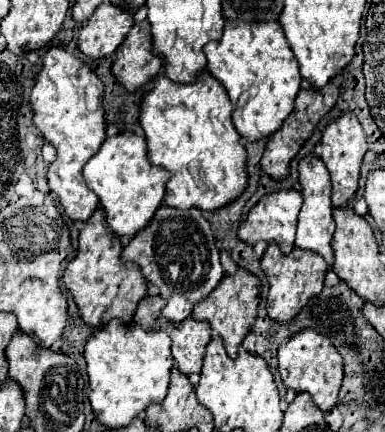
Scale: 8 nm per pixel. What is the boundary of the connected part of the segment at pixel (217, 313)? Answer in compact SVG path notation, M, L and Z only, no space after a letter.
M243 267L237 269L237 275L225 275L223 281L219 283L219 289L215 289L215 293L211 293L211 297L207 297L207 301L201 301L195 307L193 319L197 321L207 321L213 329L215 335L219 335L223 339L225 351L229 357L237 357L239 345L243 343L245 335L253 329L253 323L257 319L257 307L261 301L261 281L251 275L249 271L245 271Z

